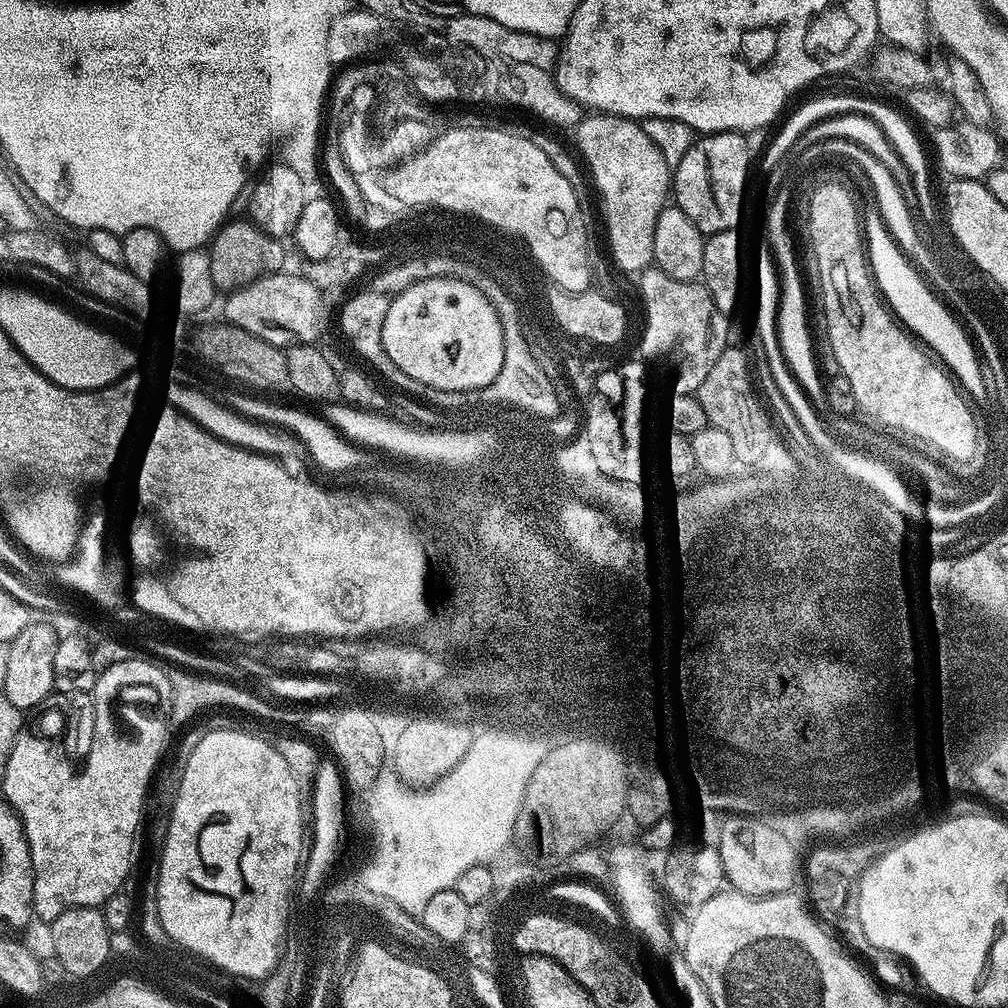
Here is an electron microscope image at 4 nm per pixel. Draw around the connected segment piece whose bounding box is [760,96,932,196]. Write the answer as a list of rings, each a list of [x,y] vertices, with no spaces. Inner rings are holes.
[[[816,96],[813,100],[808,100],[805,104],[800,104],[796,109],[794,108],[787,113],[787,116],[789,115],[788,121],[784,125],[781,123],[775,129],[775,131],[777,130],[776,137],[769,142],[768,149],[765,150],[764,157],[760,160],[763,173],[767,174],[774,166],[781,164],[785,159],[783,156],[787,152],[789,154],[793,151],[795,143],[798,141],[798,136],[809,130],[810,126],[814,126],[820,120],[830,119],[832,116],[856,113],[869,116],[885,132],[886,138],[890,140],[893,146],[896,147],[898,154],[905,160],[909,173],[916,177],[916,184],[920,184],[920,192],[924,192],[924,196],[928,196],[931,186],[929,186],[927,178],[932,174],[930,166],[928,166],[928,156],[924,153],[924,148],[920,145],[920,140],[916,137],[915,130],[890,105],[883,104],[880,100],[867,100],[864,96]]]

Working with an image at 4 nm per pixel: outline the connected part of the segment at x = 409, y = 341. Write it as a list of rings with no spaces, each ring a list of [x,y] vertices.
[[[450,276],[419,281],[391,297],[382,327],[382,346],[402,374],[410,374],[410,378],[422,382],[425,389],[437,388],[445,394],[475,394],[490,386],[490,382],[498,378],[498,370],[502,370],[504,339],[494,305],[481,289]]]

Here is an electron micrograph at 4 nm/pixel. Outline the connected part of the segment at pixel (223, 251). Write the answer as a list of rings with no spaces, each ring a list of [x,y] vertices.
[[[252,218],[246,220],[229,219],[221,224],[215,236],[210,241],[207,254],[210,260],[210,270],[217,289],[235,290],[249,284],[260,276],[271,276],[285,267],[284,248],[279,239],[271,235]]]

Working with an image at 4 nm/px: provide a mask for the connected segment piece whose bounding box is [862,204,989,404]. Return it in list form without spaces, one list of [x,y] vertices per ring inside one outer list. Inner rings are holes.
[[[875,205],[868,206],[862,214],[865,249],[878,290],[892,314],[909,333],[912,333],[939,358],[939,361],[955,376],[957,383],[973,403],[986,402],[989,399],[988,382],[971,335],[957,315],[929,286],[919,269],[901,248],[899,241],[893,239],[879,210]]]

